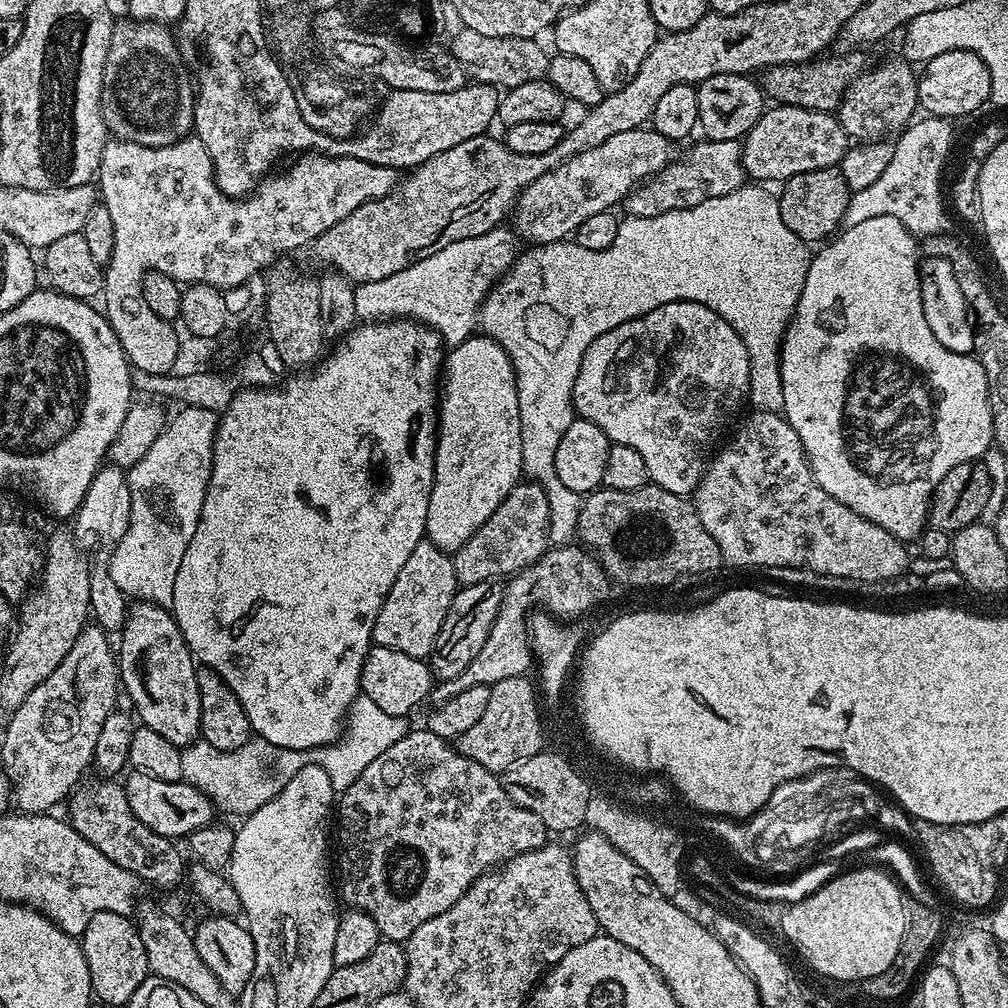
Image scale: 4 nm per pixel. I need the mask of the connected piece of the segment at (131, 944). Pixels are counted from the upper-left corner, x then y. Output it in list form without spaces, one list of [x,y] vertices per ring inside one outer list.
[[[113,912],[94,914],[94,918],[90,918],[90,926],[86,926],[84,931],[82,947],[86,958],[86,966],[90,970],[92,994],[99,1003],[101,1000],[104,1004],[127,1005],[128,999],[134,994],[134,990],[138,990],[138,986],[142,986],[142,982],[147,980],[150,975],[146,946],[142,946],[140,931],[137,930],[135,923],[129,917],[122,914],[114,914]]]

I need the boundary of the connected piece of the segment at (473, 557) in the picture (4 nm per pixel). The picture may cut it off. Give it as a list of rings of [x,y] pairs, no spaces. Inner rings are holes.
[[[533,482],[515,484],[498,510],[494,510],[494,514],[490,514],[490,518],[486,518],[486,522],[474,530],[466,546],[462,546],[452,556],[457,585],[500,582],[536,563],[549,551],[550,522],[550,503],[547,502],[543,486]]]

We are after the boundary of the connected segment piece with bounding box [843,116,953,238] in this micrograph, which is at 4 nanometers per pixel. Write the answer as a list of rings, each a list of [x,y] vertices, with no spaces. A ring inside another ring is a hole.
[[[922,116],[911,122],[895,139],[890,163],[878,181],[848,197],[843,227],[856,226],[867,219],[898,219],[915,237],[934,236],[948,226],[942,206],[942,168],[952,146],[952,126],[947,117]]]

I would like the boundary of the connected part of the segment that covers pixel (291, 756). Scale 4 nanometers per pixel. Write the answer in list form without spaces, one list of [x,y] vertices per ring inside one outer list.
[[[361,694],[352,704],[352,711],[346,717],[346,731],[340,739],[335,744],[325,744],[324,747],[315,749],[311,756],[308,752],[275,748],[259,738],[249,740],[246,746],[233,752],[223,752],[200,738],[182,751],[182,780],[185,784],[202,790],[202,794],[209,796],[217,809],[225,808],[239,818],[245,818],[274,799],[282,791],[284,784],[310,760],[326,770],[336,790],[349,788],[358,774],[362,774],[362,770],[366,770],[366,766],[370,766],[370,762],[378,758],[378,754],[390,750],[390,746],[394,746],[398,738],[410,731],[408,723],[405,717],[385,714],[375,702],[370,702],[370,698]]]

